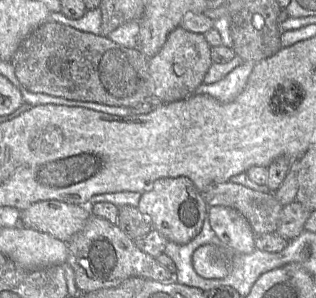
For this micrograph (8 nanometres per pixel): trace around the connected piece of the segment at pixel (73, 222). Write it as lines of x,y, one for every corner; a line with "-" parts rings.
44,200
20,211
20,224
67,243
84,227
90,215
89,206

